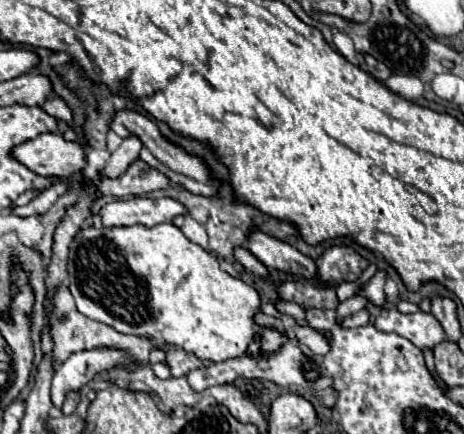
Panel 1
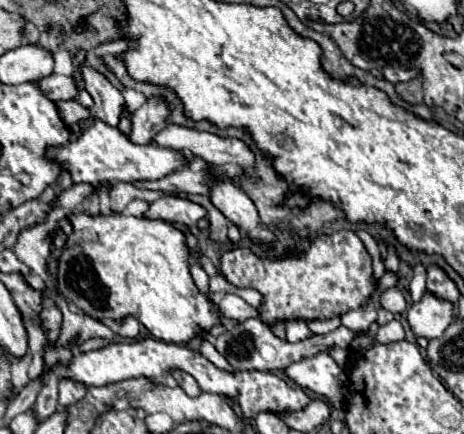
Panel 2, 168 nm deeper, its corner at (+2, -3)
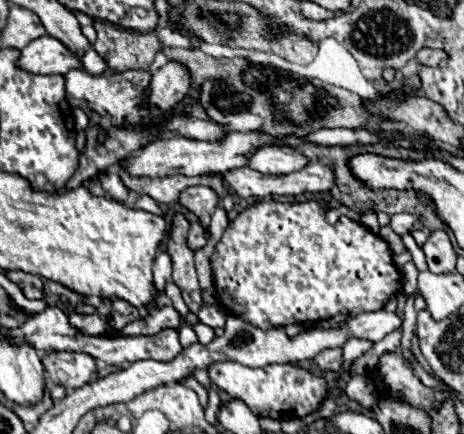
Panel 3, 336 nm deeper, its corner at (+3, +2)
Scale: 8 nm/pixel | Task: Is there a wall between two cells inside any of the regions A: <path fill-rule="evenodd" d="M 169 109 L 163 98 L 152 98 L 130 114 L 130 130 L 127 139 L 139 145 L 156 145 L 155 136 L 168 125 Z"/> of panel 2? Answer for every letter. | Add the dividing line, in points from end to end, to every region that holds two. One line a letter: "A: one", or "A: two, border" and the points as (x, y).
A: one

